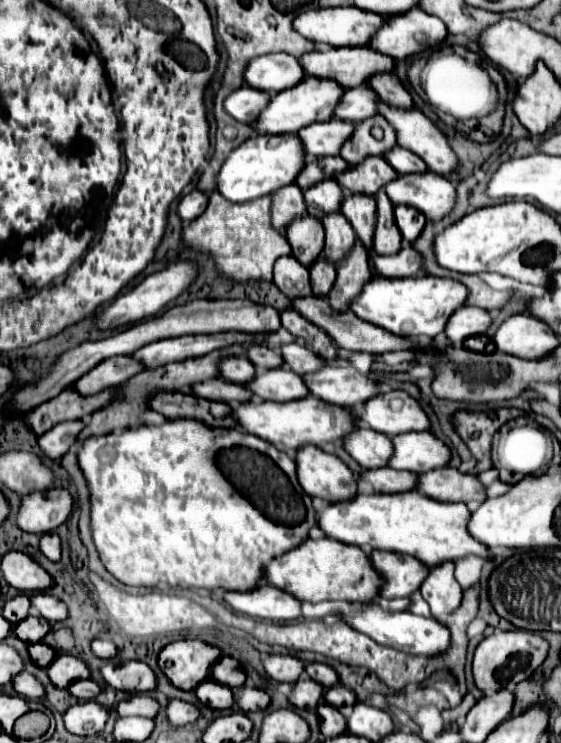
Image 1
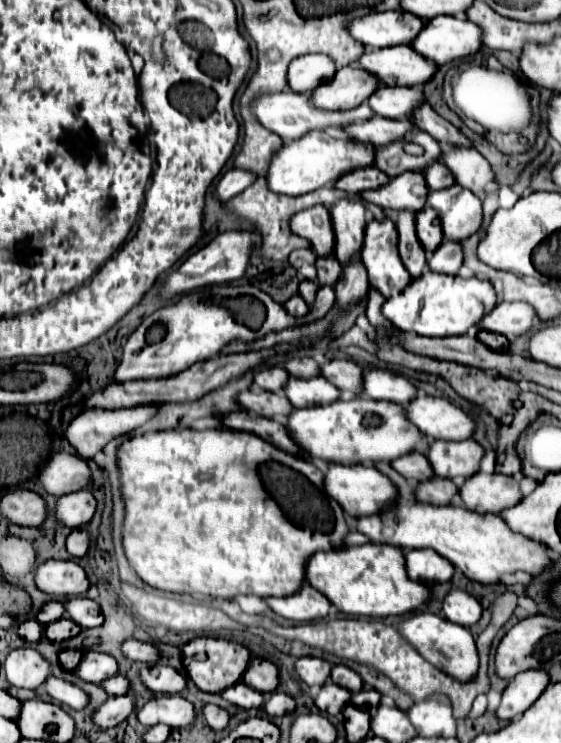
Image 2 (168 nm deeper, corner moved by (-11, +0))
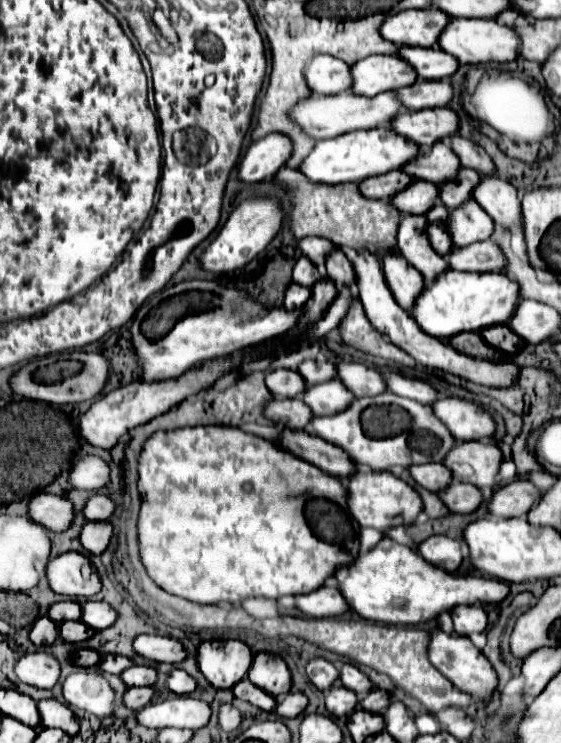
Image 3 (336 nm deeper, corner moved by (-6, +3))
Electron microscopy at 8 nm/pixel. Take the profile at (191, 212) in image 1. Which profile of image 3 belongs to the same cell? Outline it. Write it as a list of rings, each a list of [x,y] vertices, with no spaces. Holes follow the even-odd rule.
[[[267,135],[253,143],[237,167],[237,175],[245,183],[259,183],[271,177],[291,155],[291,141],[283,135]]]

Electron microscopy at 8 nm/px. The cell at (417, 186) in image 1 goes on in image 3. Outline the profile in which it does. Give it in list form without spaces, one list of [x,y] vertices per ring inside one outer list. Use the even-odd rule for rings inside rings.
[[[467,199],[459,207],[447,209],[447,231],[455,247],[463,247],[467,243],[485,241],[493,233],[493,219],[475,203],[475,199]]]

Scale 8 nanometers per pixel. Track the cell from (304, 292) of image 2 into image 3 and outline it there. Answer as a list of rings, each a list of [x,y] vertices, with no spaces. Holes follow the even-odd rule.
[[[299,259],[293,269],[293,281],[303,287],[311,287],[315,279],[319,279],[319,271],[315,269],[315,265],[311,265],[309,259]]]

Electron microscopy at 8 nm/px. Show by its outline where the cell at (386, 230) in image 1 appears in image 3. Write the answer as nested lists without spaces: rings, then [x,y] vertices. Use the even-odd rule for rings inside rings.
[[[403,215],[399,221],[397,249],[423,275],[425,283],[431,283],[439,271],[447,269],[447,261],[427,243],[425,227],[425,215]]]

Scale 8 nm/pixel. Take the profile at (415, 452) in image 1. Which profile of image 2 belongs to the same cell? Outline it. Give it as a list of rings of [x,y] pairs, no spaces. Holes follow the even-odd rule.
[[[434,440],[426,452],[436,476],[448,478],[456,484],[464,482],[480,470],[480,460],[484,458],[484,448],[476,440],[444,442]]]

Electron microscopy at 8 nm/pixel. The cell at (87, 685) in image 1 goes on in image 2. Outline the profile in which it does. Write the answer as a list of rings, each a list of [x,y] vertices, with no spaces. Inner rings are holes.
[[[116,674],[116,676],[108,678],[106,682],[102,682],[102,686],[106,688],[106,692],[110,696],[120,696],[120,694],[126,694],[130,690],[130,680],[124,674]]]

